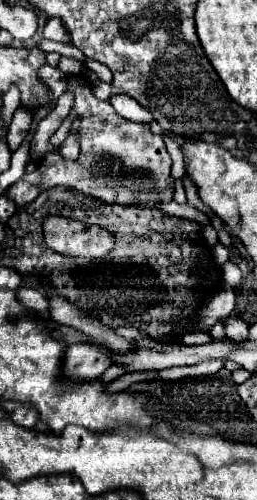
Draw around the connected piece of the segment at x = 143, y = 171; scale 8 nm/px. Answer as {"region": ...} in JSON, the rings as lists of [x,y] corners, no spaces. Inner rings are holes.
{"region":[[[79,77],[69,79],[69,89],[75,95],[75,105],[71,109],[71,115],[63,121],[63,125],[57,129],[55,133],[55,187],[57,185],[71,185],[71,187],[79,187],[81,193],[91,195],[99,201],[105,203],[117,203],[117,205],[157,205],[159,201],[169,201],[173,199],[173,177],[171,177],[171,157],[165,149],[165,143],[161,139],[161,135],[151,133],[143,123],[133,123],[129,119],[123,119],[115,113],[113,105],[107,101],[99,101],[95,99],[91,85]],[[79,117],[83,121],[81,125],[81,153],[77,157],[77,161],[69,161],[65,157],[59,155],[59,147],[63,147],[65,139],[71,133],[71,125],[73,119]],[[149,175],[167,175],[167,179],[151,179]]]}

